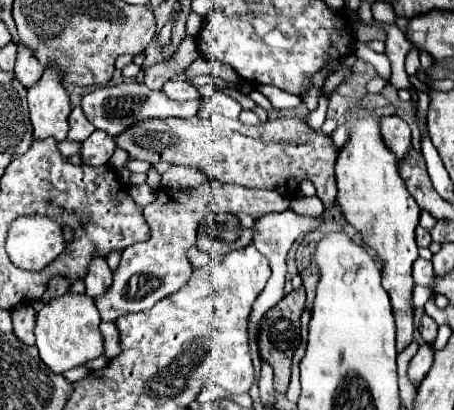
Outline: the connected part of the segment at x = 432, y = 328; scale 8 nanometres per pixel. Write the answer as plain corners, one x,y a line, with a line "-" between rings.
424,316
420,322
420,334
422,334
424,342
430,344
436,338
436,332
438,332
438,324
430,316

